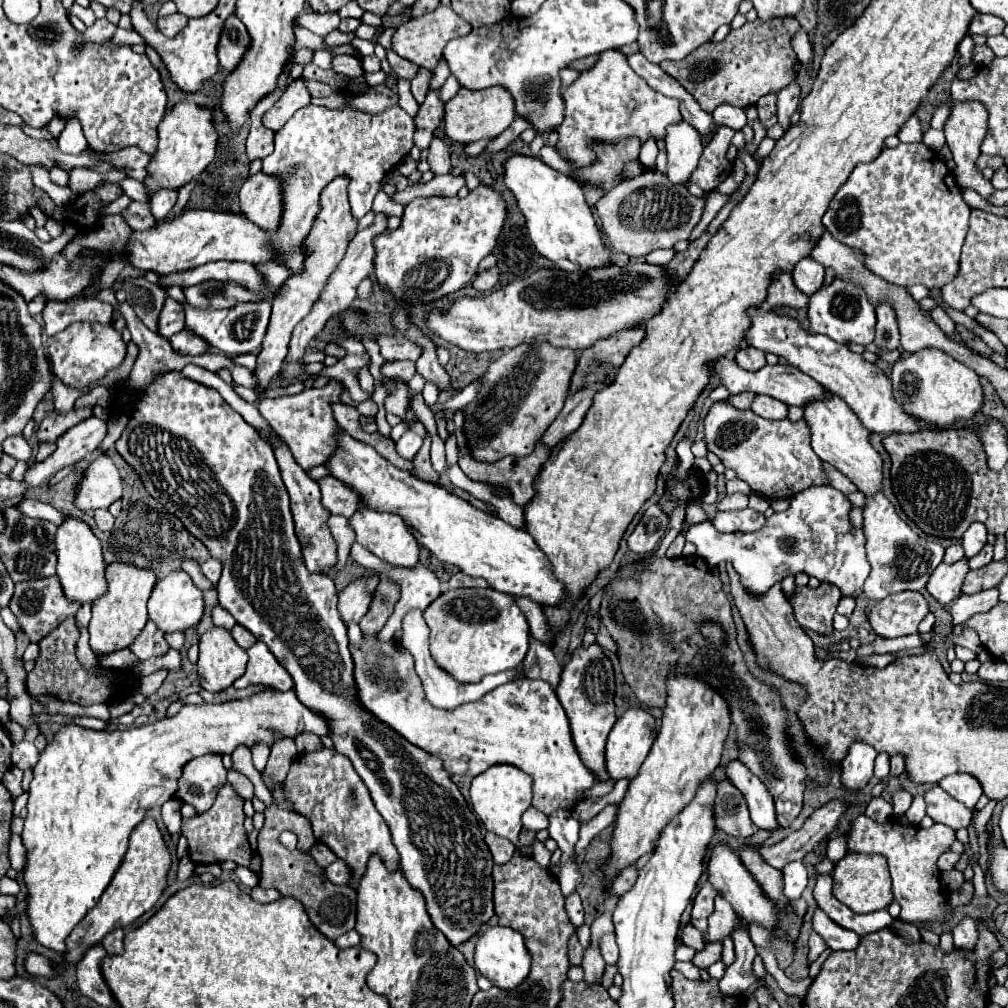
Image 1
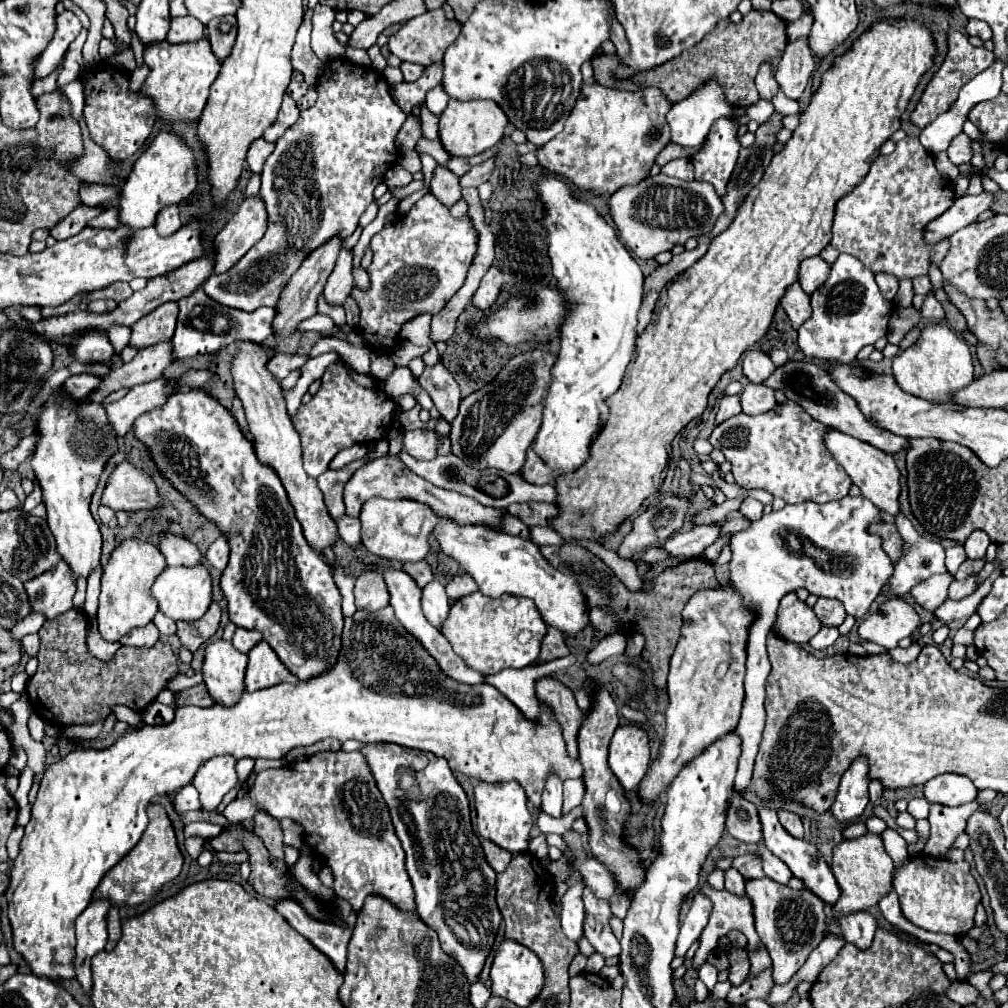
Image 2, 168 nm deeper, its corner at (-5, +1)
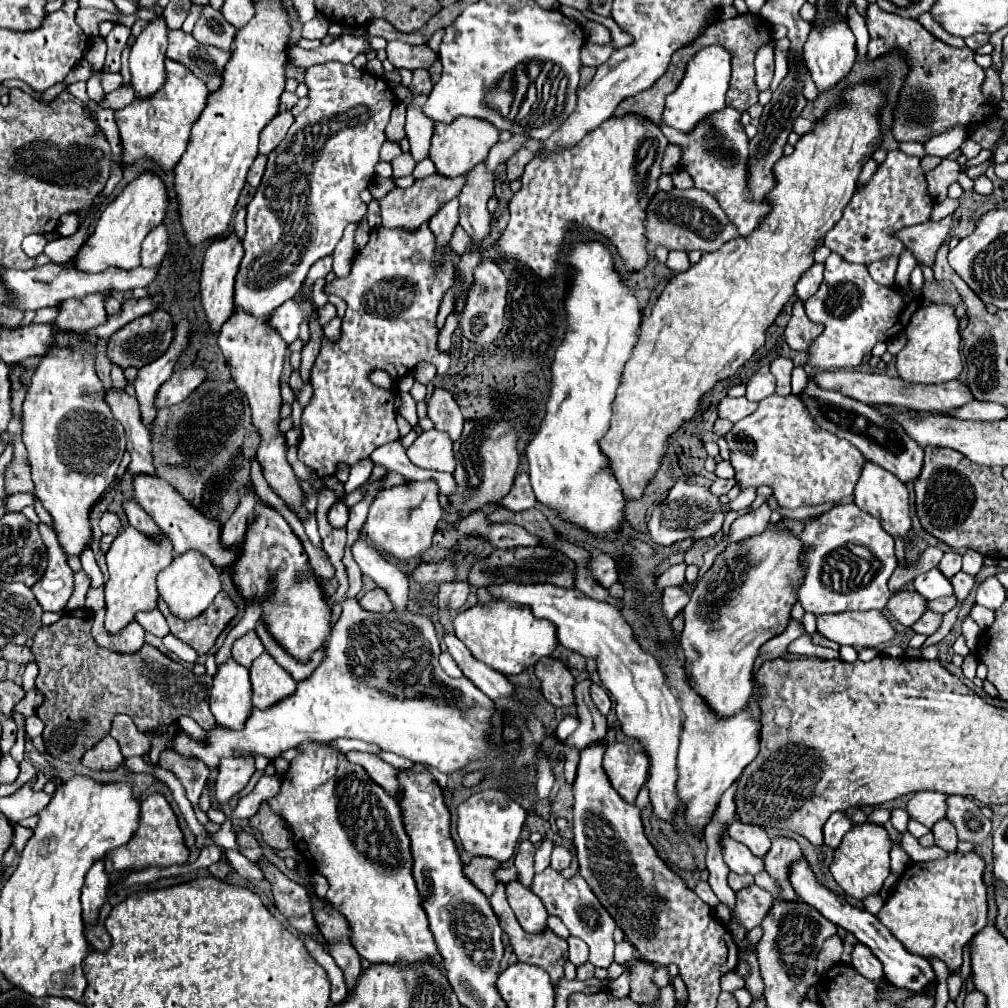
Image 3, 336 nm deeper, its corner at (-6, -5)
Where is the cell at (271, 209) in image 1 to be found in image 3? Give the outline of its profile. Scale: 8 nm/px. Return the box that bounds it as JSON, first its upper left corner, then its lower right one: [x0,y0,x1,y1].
[200,234,244,334]

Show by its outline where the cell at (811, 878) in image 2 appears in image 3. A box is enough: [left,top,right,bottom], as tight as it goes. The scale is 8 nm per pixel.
[790,858,936,994]

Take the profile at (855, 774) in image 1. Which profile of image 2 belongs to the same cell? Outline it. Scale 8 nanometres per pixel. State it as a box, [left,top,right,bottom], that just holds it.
[831,758,869,822]

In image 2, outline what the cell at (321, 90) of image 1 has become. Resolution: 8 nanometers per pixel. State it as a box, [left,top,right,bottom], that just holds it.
[287,80,315,100]

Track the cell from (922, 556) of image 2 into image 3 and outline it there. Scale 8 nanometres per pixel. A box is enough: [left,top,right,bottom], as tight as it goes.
[914,568,954,600]

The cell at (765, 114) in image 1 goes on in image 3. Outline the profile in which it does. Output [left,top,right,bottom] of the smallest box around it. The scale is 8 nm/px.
[756,40,774,90]

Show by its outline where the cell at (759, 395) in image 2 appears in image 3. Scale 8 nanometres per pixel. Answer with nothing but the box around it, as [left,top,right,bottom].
[718,396,756,422]

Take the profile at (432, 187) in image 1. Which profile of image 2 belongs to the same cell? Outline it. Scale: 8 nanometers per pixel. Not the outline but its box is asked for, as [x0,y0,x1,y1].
[459,160,495,188]

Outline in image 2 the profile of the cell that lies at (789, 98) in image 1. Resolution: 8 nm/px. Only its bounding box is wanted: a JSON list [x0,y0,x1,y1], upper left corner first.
[775,40,815,100]

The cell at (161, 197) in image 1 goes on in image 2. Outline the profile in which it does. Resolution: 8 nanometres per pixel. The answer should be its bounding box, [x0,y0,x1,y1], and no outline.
[155,206,181,236]

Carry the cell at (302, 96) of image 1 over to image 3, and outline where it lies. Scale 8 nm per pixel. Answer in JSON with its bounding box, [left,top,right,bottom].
[260,112,294,154]

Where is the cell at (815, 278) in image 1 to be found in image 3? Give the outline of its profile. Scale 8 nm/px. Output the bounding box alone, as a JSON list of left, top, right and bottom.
[796,262,824,302]

